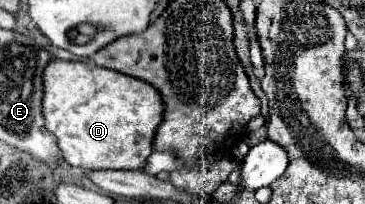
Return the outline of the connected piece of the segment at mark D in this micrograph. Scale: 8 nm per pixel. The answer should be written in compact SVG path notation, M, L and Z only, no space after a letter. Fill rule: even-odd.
M50 60L42 76L44 96L42 96L42 116L44 128L56 134L62 158L76 168L86 170L140 170L152 152L154 132L162 120L162 98L148 82L138 78L98 68L90 62L68 62Z

